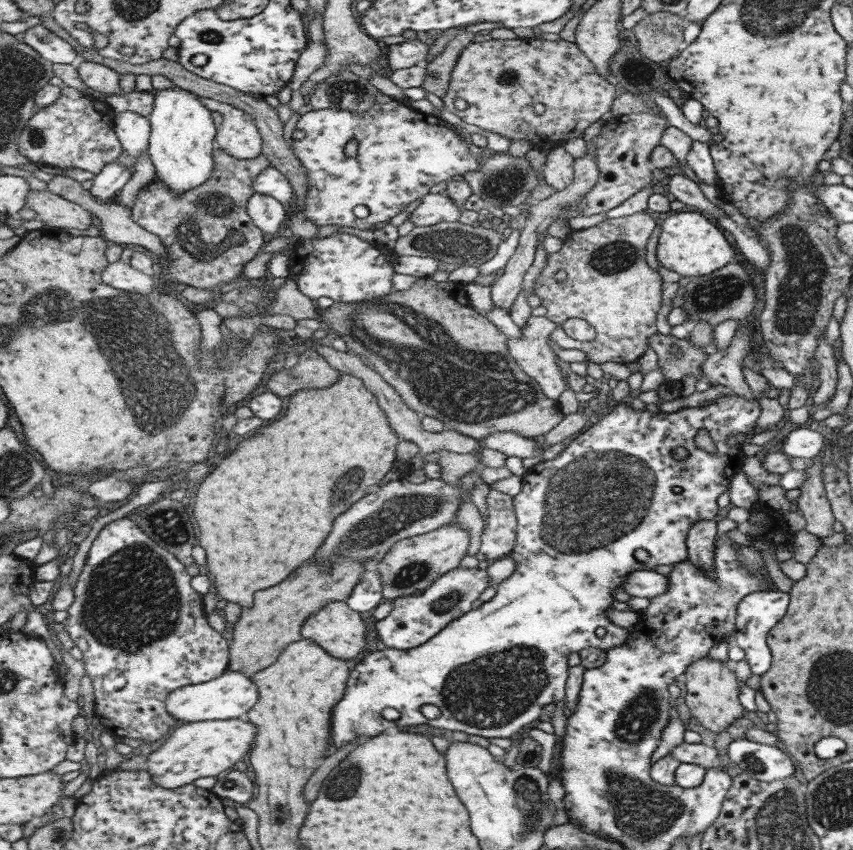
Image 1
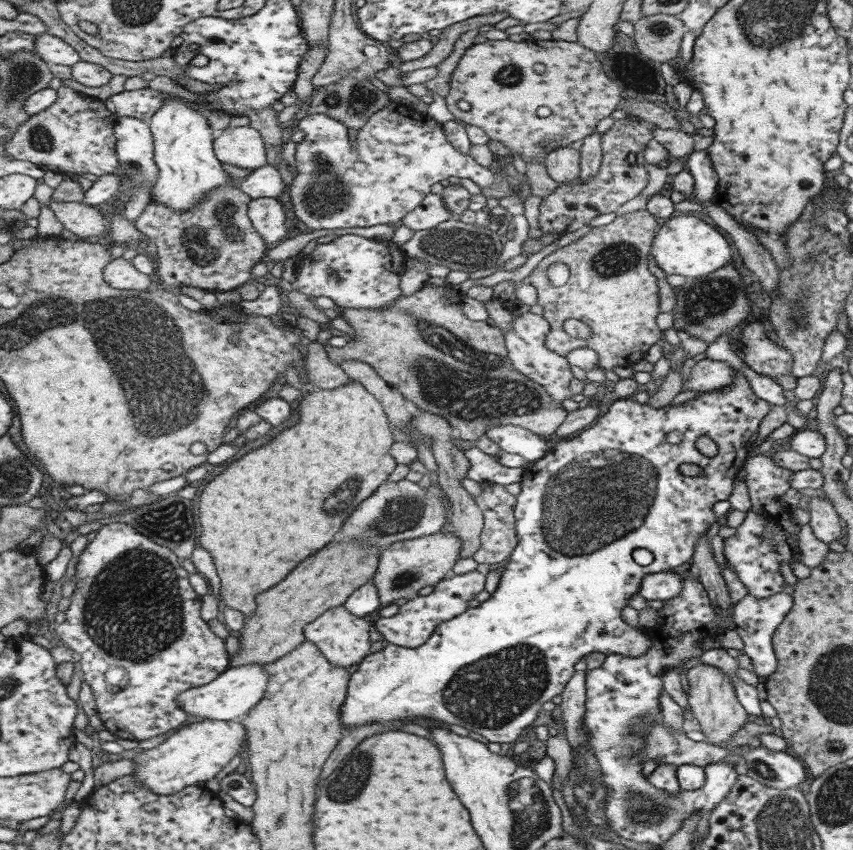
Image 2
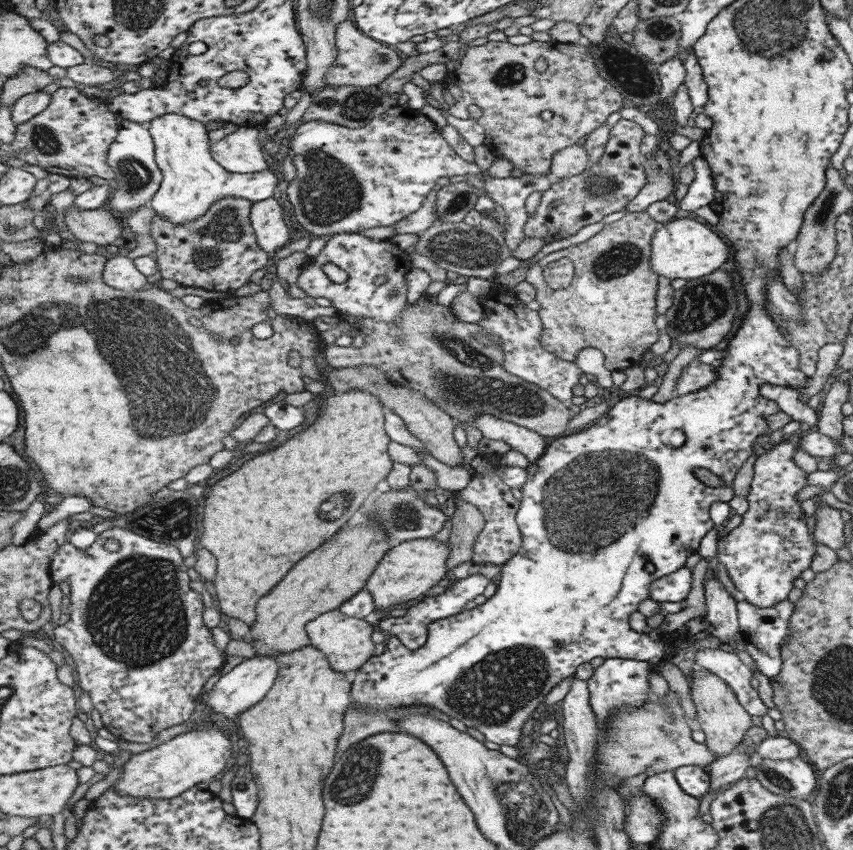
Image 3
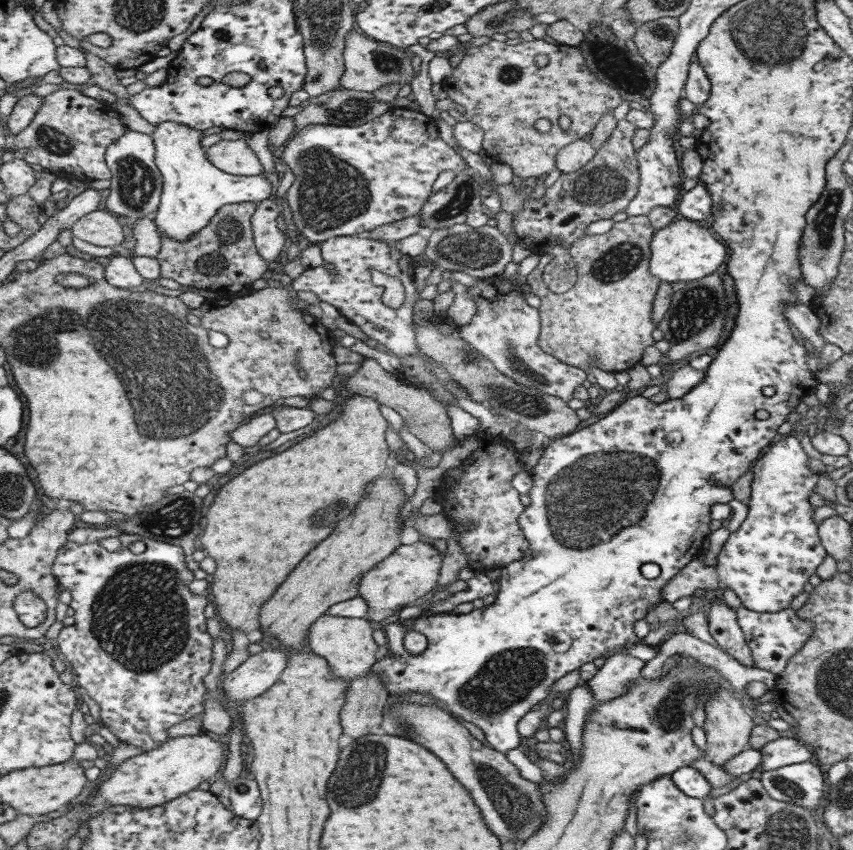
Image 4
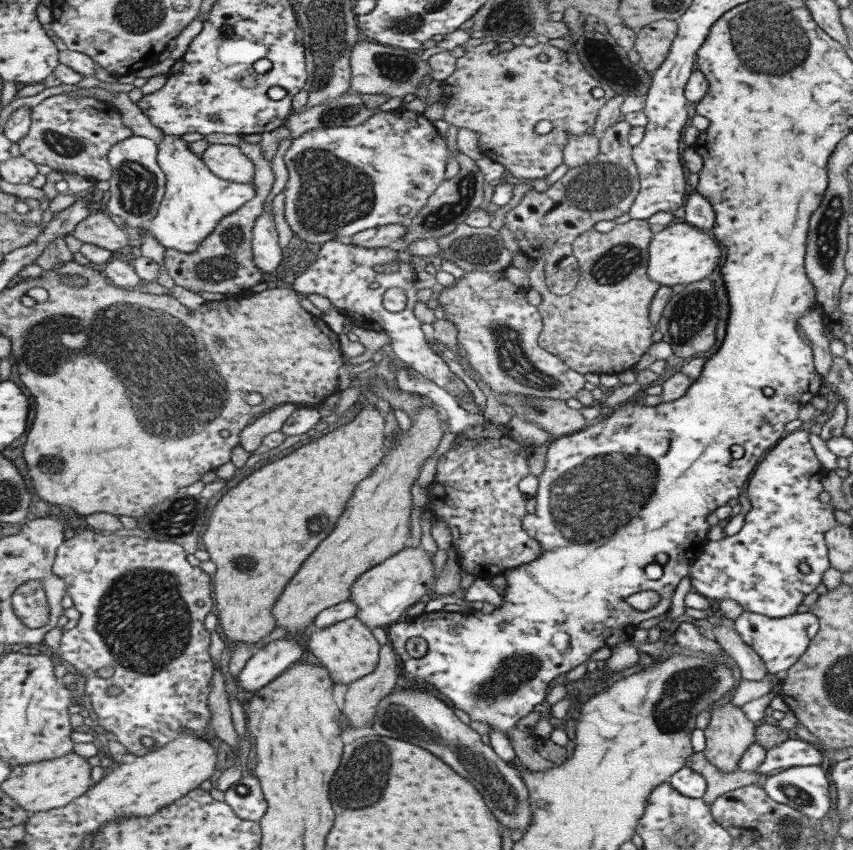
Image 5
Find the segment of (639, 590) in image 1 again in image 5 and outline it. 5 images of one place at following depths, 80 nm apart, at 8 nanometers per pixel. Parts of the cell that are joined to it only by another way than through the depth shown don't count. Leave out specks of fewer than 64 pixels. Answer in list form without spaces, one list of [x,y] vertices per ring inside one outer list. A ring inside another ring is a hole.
[[[796,430],[791,431],[787,436],[779,439],[763,456],[763,460],[760,460],[755,465],[755,470],[751,472],[750,477],[747,482],[747,492],[746,496],[751,503],[751,510],[744,515],[743,524],[741,529],[733,534],[731,537],[723,538],[718,542],[707,541],[699,554],[690,563],[690,592],[696,592],[704,598],[715,598],[715,600],[723,600],[722,598],[730,598],[730,600],[735,601],[739,606],[741,606],[743,612],[753,612],[753,614],[761,614],[763,616],[768,616],[769,618],[781,618],[782,616],[789,616],[791,614],[798,614],[796,612],[797,607],[801,605],[805,594],[809,594],[817,583],[822,582],[822,574],[825,569],[830,566],[828,563],[827,548],[825,545],[825,532],[829,532],[830,528],[837,523],[833,518],[832,513],[835,508],[830,505],[830,502],[824,504],[818,501],[817,496],[823,490],[821,485],[821,478],[824,476],[824,469],[820,465],[819,461],[815,458],[813,450],[809,445],[808,431]],[[805,562],[809,566],[809,572],[807,574],[801,573],[797,566]]]

